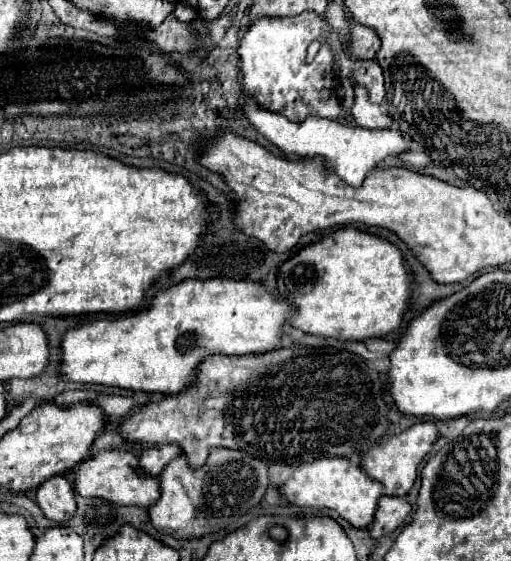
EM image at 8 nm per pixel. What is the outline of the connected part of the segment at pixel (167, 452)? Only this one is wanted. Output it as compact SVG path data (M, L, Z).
M153 446L147 450L141 450L139 454L139 468L145 474L151 476L159 476L161 470L165 468L165 464L173 458L177 458L181 454L179 446Z

